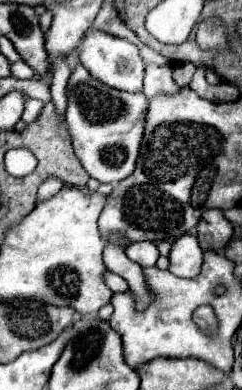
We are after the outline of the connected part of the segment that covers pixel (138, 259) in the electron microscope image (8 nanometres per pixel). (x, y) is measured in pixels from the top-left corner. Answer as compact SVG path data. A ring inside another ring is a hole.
M134 242L126 248L126 256L130 260L134 260L136 264L140 264L142 268L148 268L148 266L154 266L156 260L158 260L158 248L154 242Z

